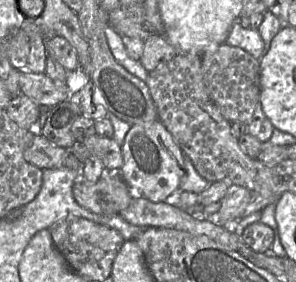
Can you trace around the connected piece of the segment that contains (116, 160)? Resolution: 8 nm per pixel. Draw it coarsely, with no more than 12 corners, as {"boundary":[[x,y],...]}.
{"boundary":[[95,134],[68,150],[82,163],[99,157],[109,171],[121,169],[122,146]]}

